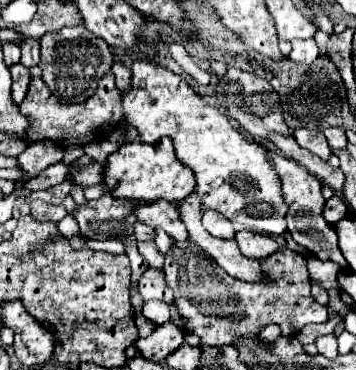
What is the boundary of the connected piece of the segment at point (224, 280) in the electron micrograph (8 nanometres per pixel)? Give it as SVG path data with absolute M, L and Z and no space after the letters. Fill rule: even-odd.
M172 246L166 254L164 272L166 284L174 292L174 306L184 322L184 330L202 338L206 344L228 344L238 338L256 338L268 324L278 324L282 336L296 336L308 322L326 322L326 306L320 306L310 294L310 282L306 280L306 268L302 268L302 256L298 252L280 248L276 256L266 258L272 286L246 284L228 276L220 266L204 252L192 252ZM210 318L228 320L224 328L210 328Z

